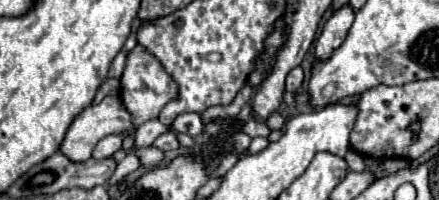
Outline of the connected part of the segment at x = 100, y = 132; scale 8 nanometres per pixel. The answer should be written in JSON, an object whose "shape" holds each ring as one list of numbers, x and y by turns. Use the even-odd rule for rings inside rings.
{"shape":[[118,94,106,96,100,104,88,106,84,112,76,116,70,124,66,138,60,150,74,162,84,162,92,156,98,140,112,132,130,132,134,130,132,116,126,112,122,98]]}

